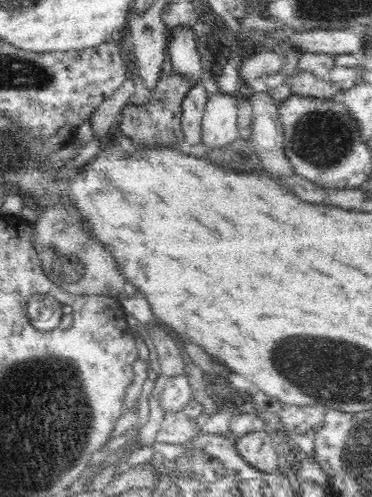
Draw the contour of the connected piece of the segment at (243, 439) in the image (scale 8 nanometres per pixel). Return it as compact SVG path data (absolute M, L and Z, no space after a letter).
M253 431L235 438L236 449L251 466L265 473L281 471L278 454L267 431Z

